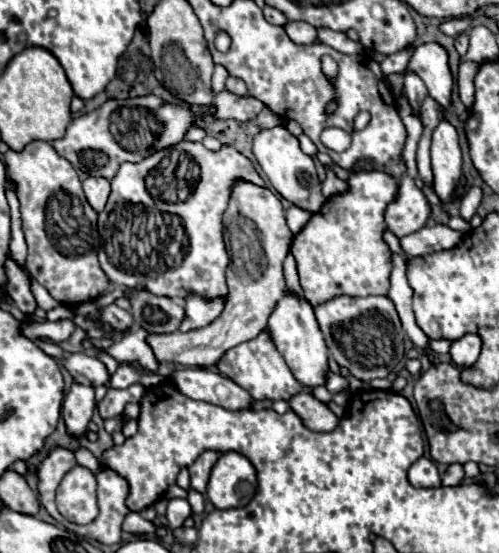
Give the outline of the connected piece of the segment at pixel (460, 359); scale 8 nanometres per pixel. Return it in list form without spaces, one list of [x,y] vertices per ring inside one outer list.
[[[466,333],[464,337],[456,339],[450,347],[452,359],[462,367],[474,365],[480,351],[482,351],[482,339],[480,339],[480,335],[474,335],[474,333]]]

